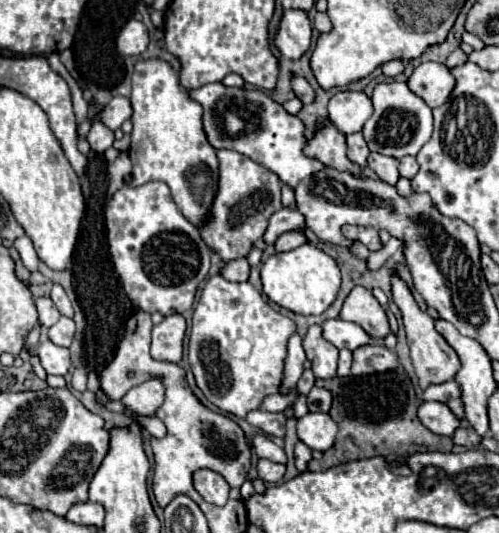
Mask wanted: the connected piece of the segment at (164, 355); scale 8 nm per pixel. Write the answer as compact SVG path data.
M175 313L165 317L159 325L153 327L153 341L151 341L151 355L159 361L179 363L183 355L183 339L185 339L187 323L183 315Z

